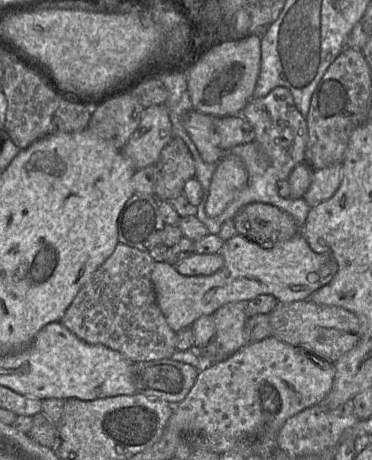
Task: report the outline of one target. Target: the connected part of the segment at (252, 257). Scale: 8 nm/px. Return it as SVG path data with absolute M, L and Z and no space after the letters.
M302 233L288 240L278 242L270 248L261 247L246 237L236 234L224 241L219 254L224 259L224 265L214 274L207 276L185 276L178 273L175 267L167 262L154 262L151 280L156 301L169 327L174 332L177 333L180 329L190 326L201 316L213 314L218 308L227 303L247 302L261 294L273 295L278 303L308 300L313 292L333 279L338 269L335 259L330 254L314 252Z

